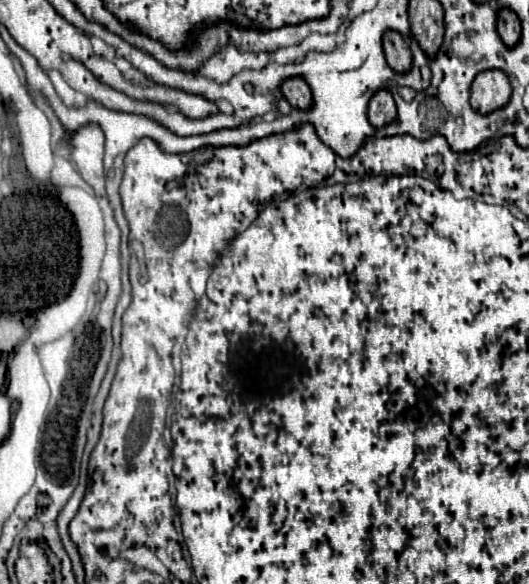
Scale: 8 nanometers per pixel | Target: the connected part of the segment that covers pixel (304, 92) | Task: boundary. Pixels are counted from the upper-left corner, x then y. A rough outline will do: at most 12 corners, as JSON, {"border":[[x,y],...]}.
{"border":[[304,79],[282,83],[282,95],[294,109],[312,105],[312,91]]}

